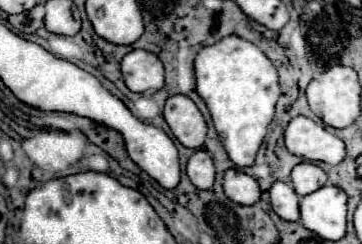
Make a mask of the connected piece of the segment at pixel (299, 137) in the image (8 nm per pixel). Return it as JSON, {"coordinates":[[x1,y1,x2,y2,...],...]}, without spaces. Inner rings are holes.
{"coordinates":[[297,116,289,122,285,130,285,148,311,162,339,164,345,156,343,140,305,116]]}

